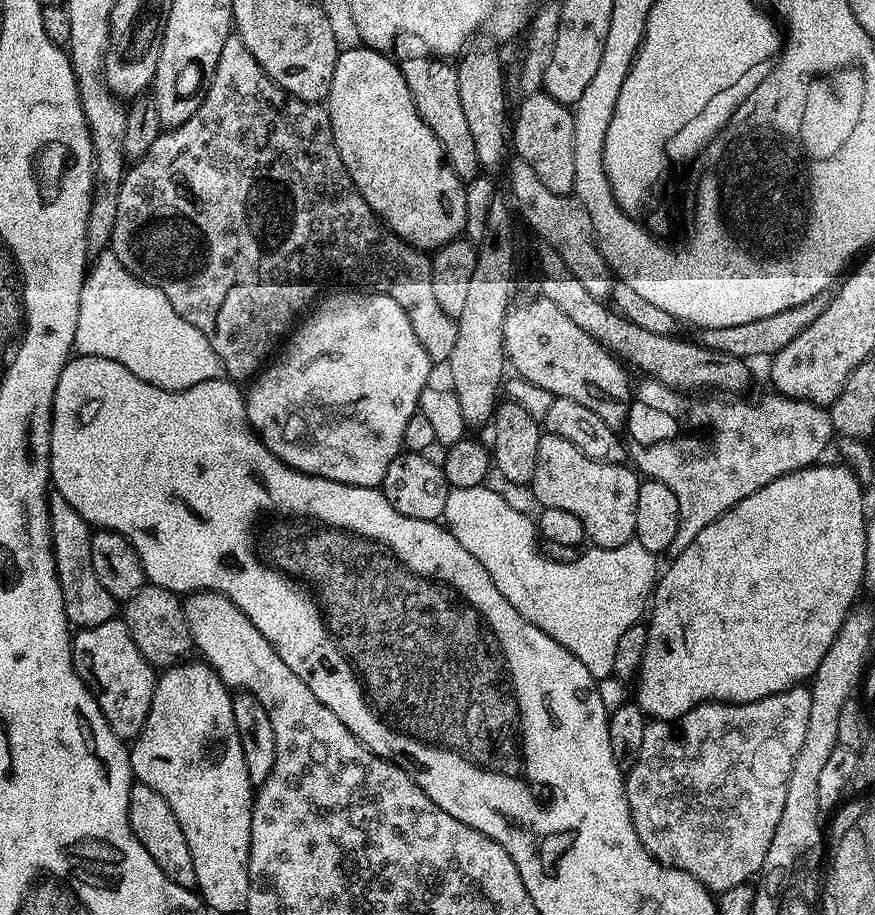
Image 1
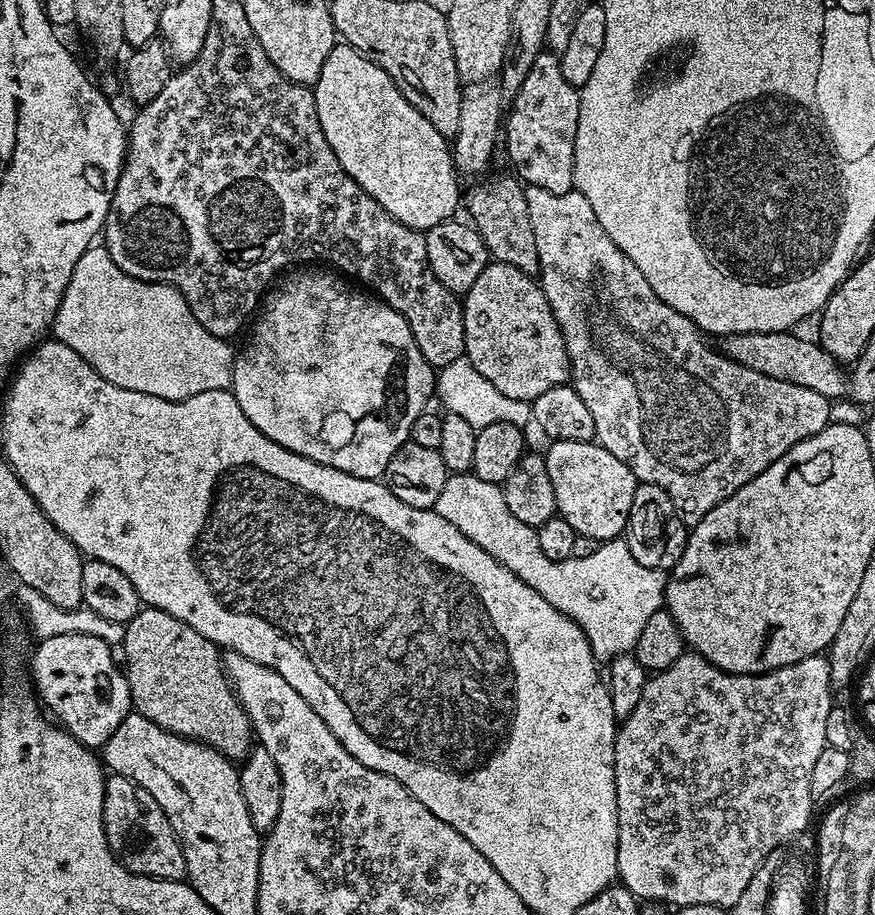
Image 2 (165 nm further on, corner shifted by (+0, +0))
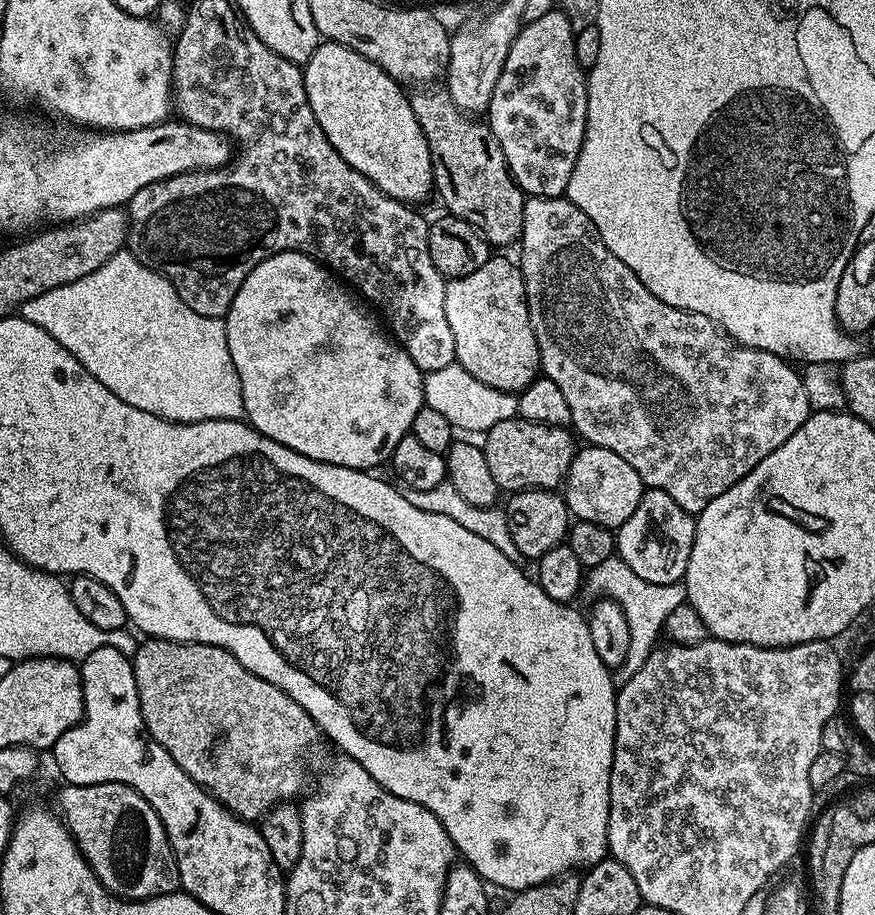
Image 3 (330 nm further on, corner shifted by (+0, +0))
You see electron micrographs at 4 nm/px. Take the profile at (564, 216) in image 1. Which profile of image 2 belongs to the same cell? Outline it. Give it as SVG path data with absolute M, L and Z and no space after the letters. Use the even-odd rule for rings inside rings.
M531 186L525 187L526 210L530 213L530 226L534 229L534 246L538 246L538 262L540 271L538 283L544 292L546 302L550 302L550 310L562 330L564 345L568 351L568 366L570 369L570 383L572 389L586 402L590 415L594 418L594 430L596 431L595 443L601 444L618 462L626 462L630 470L635 474L637 481L642 484L653 484L662 490L674 502L679 510L680 517L685 526L691 526L699 522L718 502L726 502L730 494L742 490L746 482L758 478L766 466L778 462L786 450L790 450L798 442L806 438L816 436L833 419L833 405L822 394L814 394L814 390L806 390L806 386L794 386L794 382L778 382L778 378L766 378L766 374L758 374L758 370L746 370L746 366L738 366L738 362L729 360L723 352L708 345L709 337L686 314L678 314L654 290L650 290L650 282L642 278L642 270L614 246L610 234L602 230L602 222L594 214L594 209L582 194L575 190L566 194L550 194L550 190L542 190Z

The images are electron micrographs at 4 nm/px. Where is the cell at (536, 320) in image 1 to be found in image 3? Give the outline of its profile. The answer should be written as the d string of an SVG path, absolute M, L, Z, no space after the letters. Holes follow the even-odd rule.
M504 254L493 255L486 266L478 266L474 274L454 278L445 283L446 322L454 334L456 363L461 364L478 382L493 387L494 390L518 394L530 382L537 379L540 372L540 351L530 326L530 310L526 302L526 286L520 273L519 263L510 261Z

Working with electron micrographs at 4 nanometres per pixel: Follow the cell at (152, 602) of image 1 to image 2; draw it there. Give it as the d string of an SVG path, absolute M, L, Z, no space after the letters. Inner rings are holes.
M144 606L124 625L122 651L125 656L125 660L122 660L122 671L128 677L135 715L150 718L150 722L162 726L162 730L185 736L187 740L198 740L201 744L208 744L233 762L243 761L252 751L252 723L232 691L228 675L224 673L221 649L214 642L202 638L202 634L186 626L186 622L178 622L174 614L166 614L166 610Z

